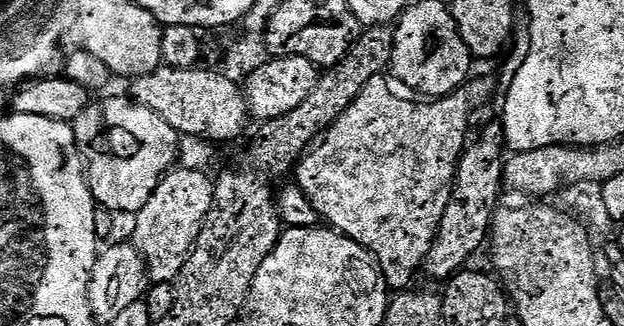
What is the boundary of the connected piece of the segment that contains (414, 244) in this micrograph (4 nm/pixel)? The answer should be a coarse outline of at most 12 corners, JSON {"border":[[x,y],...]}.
{"border":[[372,78],[298,162],[333,231],[406,290],[434,241],[470,115]]}

